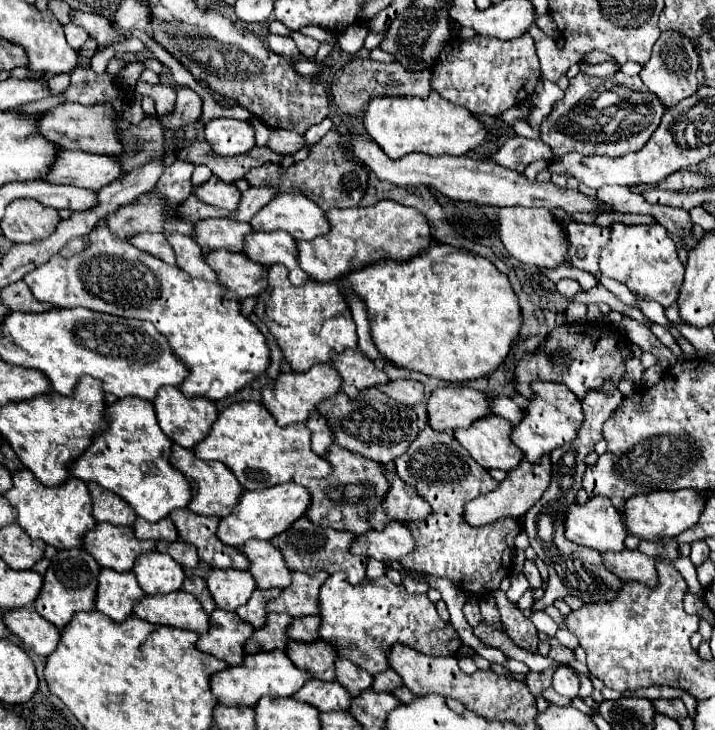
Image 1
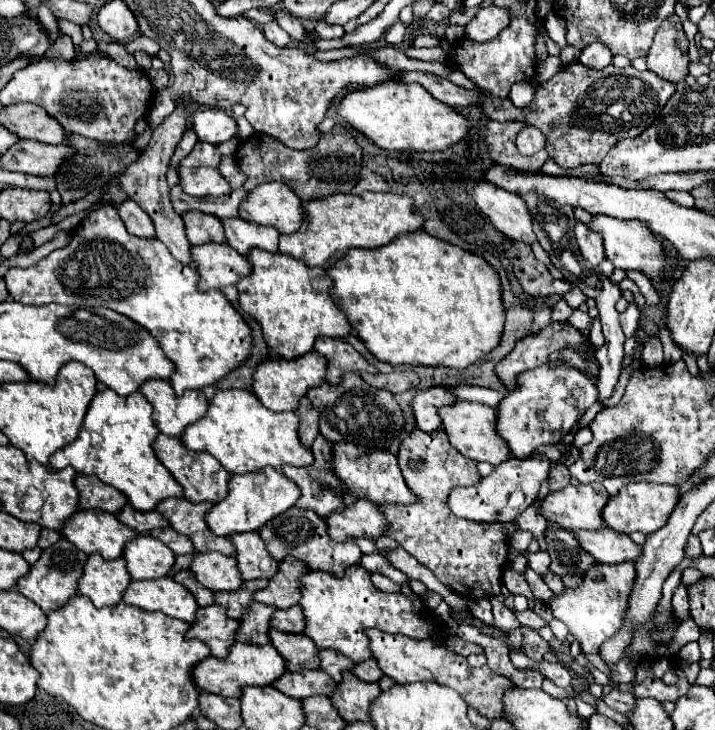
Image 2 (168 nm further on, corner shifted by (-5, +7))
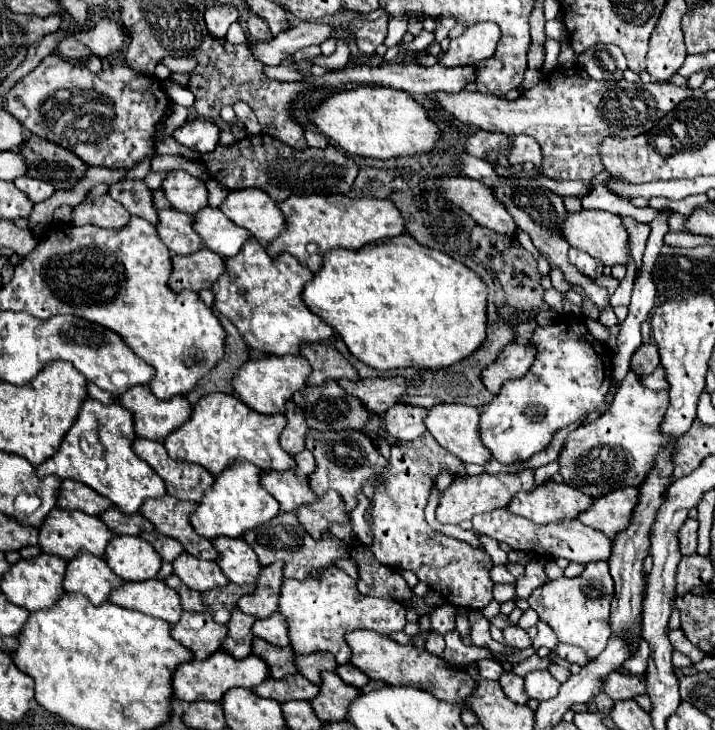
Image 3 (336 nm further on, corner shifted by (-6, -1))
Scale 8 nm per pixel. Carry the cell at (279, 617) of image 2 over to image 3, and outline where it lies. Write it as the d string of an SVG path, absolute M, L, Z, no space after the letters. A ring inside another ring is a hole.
M273 614L269 618L257 620L253 624L253 636L255 638L263 638L265 642L285 648L289 646L289 638L287 638L287 622L281 614Z

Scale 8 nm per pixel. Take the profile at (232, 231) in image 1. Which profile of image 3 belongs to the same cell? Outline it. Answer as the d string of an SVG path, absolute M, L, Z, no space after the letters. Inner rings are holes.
M161 210L157 222L157 236L169 248L171 254L193 254L203 242L193 230L193 218L177 210Z

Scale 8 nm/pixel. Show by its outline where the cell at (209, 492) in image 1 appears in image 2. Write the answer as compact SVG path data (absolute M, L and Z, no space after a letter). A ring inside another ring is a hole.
M160 434L154 442L154 450L158 460L170 470L170 474L182 484L184 488L184 496L190 502L212 502L218 504L220 500L224 500L224 496L228 494L228 480L230 474L226 472L226 468L212 456L208 456L206 452L192 452L188 448L184 448L180 438L172 438L172 436L164 436Z

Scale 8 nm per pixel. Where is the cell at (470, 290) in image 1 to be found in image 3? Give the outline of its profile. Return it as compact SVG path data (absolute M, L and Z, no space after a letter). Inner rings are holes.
M403 234L403 236L393 236L393 238L385 238L385 240L379 240L379 242L373 242L373 244L367 244L365 248L359 248L359 250L347 250L347 248L335 248L335 250L329 250L325 256L323 256L323 266L313 274L313 278L305 284L303 288L303 302L305 306L317 314L321 320L325 320L333 330L335 334L345 342L347 350L357 358L361 360L363 364L379 370L379 372L385 372L385 370L397 370L397 368L425 368L425 370L439 370L439 368L447 368L463 358L467 358L471 352L475 352L485 336L487 336L487 286L479 280L479 276L475 276L473 270L469 270L467 266L463 266L461 262L449 258L447 254L443 252L437 252L433 248L427 248L427 246L421 246L417 240L413 240L409 234Z

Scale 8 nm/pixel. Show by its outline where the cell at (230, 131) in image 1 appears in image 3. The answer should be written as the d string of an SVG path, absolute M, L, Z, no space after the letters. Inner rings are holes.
M187 120L173 132L173 138L197 152L213 152L219 142L219 128L207 120Z

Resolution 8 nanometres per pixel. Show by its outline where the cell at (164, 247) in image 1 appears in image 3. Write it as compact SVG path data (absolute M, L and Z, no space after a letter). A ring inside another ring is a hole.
M109 194L99 198L85 198L79 206L73 208L71 224L83 226L83 224L95 224L101 228L113 228L119 230L129 222L129 212L121 208Z

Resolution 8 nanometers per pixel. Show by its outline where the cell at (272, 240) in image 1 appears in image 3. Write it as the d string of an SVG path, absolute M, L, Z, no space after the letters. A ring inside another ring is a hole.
M205 206L193 216L193 228L201 236L203 246L223 258L235 256L241 246L251 238L245 228L239 228L221 210L211 206Z

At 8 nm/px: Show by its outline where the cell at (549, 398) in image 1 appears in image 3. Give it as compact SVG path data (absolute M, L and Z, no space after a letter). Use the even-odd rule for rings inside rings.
M561 316L557 322L549 326L543 328L537 326L531 336L531 346L537 350L537 356L529 372L519 380L505 382L501 392L491 402L481 406L481 420L479 420L481 442L485 448L491 450L493 458L501 464L525 462L527 458L543 450L557 430L593 412L603 402L611 384L613 350L591 336L583 316Z

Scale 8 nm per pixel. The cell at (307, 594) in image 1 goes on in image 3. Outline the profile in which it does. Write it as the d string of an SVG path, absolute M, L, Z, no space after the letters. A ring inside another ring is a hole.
M277 560L261 568L261 576L257 578L257 588L253 594L243 596L237 602L237 608L255 618L267 618L277 612L277 598L283 580L283 562Z

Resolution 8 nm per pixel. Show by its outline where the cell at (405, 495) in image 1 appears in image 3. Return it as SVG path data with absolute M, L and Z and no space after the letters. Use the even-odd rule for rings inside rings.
M307 430L305 448L315 456L315 470L309 474L309 486L317 496L325 494L333 488L341 494L345 502L345 510L351 512L357 504L357 494L361 492L363 484L369 480L375 486L377 474L385 468L387 460L379 454L375 442L359 432L359 430L345 430L345 432L321 432L321 430Z

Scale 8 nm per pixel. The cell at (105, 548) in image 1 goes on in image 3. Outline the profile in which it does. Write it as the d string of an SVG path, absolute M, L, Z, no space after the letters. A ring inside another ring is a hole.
M53 508L49 516L45 516L41 528L39 528L39 542L37 546L45 554L55 554L59 558L71 560L77 556L79 550L89 550L93 556L103 556L105 546L113 538L113 532L103 524L99 516L89 516L85 512L69 512L61 508Z

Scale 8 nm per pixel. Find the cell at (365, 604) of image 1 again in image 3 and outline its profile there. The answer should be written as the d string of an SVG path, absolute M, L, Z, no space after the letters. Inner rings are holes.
M329 566L321 576L307 576L305 580L285 578L279 592L279 614L287 620L287 634L295 654L331 652L337 664L347 664L351 654L345 644L345 634L351 630L373 630L379 634L391 634L403 630L405 606L397 600L361 596L355 580L337 566Z

